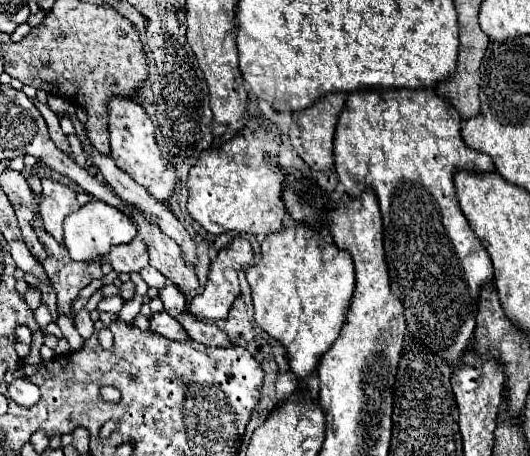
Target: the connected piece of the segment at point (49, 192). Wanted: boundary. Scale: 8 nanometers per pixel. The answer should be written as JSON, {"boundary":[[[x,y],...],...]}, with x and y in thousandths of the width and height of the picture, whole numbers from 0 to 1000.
{"boundary":[[[77,390],[77,408],[81,421],[74,461],[81,496],[108,531],[119,531],[119,478],[149,456],[145,425],[130,408],[104,399],[96,390]]]}

